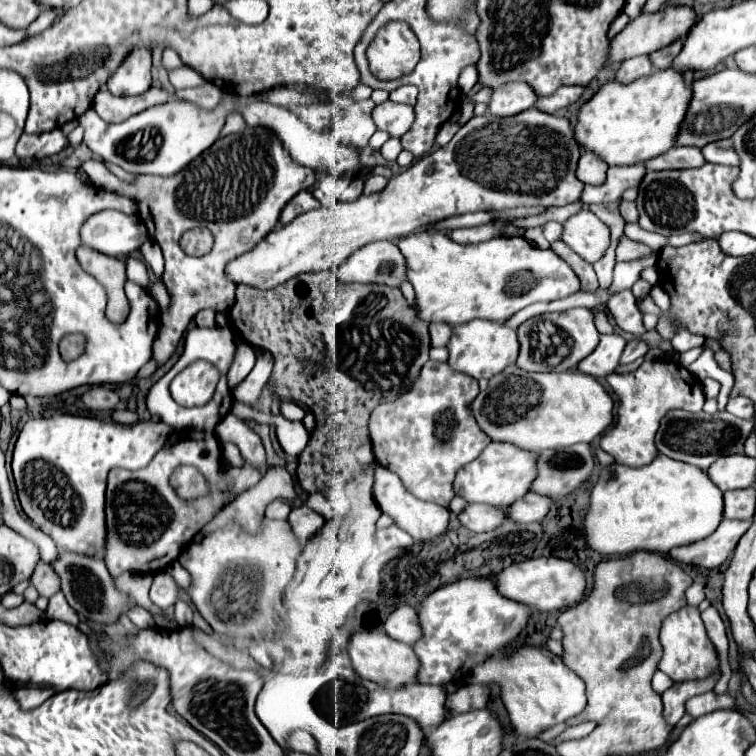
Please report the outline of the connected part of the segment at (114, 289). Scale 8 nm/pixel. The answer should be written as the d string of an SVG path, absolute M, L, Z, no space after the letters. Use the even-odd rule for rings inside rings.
M85 245L77 249L77 261L89 275L93 275L105 287L109 297L107 317L115 323L121 323L127 317L127 309L129 309L123 289L127 283L125 261L103 255L95 249L87 249Z

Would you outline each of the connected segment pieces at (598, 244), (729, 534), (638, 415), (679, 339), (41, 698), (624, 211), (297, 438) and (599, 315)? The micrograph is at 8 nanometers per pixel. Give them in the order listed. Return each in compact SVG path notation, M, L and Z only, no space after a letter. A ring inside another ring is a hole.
M581 209L565 221L563 241L587 263L599 261L609 247L609 227L589 209Z
M723 519L719 523L719 529L715 529L711 537L705 537L703 541L695 541L691 545L675 547L671 549L669 557L685 565L697 565L705 569L719 567L727 559L727 555L733 553L741 535L749 529L749 525L751 525L749 521Z
M643 361L637 371L611 373L607 383L619 399L617 423L601 437L599 445L603 451L613 455L617 463L629 467L643 467L655 459L655 433L659 429L659 421L667 415L669 409L695 409L695 413L699 413L705 403L701 381L697 381L677 363Z
M679 329L679 331L673 335L673 339L671 339L671 345L673 345L673 349L675 349L677 353L685 353L685 351L689 351L689 349L693 349L693 347L701 347L703 343L705 343L705 337L693 335L693 333L689 333L687 329Z
M19 687L15 695L21 709L31 711L31 709L37 709L41 703L45 703L49 697L53 697L55 691L49 687Z
M621 201L621 205L619 205L619 211L621 211L621 215L623 215L623 219L625 219L627 223L637 223L637 219L639 219L639 213L637 213L637 207L635 207L635 203L631 203L631 201Z
M273 415L271 423L275 425L275 433L277 433L277 439L279 439L283 451L287 455L297 457L309 441L309 431L303 427L303 423L301 421L289 421L281 415Z
M593 309L593 311L595 311L595 325L597 325L599 333L613 333L613 327L611 327L607 315L603 311L599 311L599 309Z

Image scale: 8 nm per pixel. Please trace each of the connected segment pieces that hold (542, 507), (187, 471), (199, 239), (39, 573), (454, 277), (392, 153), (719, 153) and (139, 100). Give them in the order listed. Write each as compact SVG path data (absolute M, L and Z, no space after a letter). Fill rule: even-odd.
M529 491L527 495L523 495L519 501L515 501L513 505L509 505L505 509L507 519L515 521L515 523L533 523L533 521L541 521L551 507L551 499L537 495L533 491Z
M181 465L179 469L175 469L175 473L171 475L171 487L175 487L177 497L187 501L209 493L207 479L195 467L187 467L187 465Z
M203 227L191 229L181 237L181 247L189 255L203 255L203 251L209 251L211 245L213 245L213 237Z
M39 561L39 567L35 567L35 573L31 575L31 581L29 581L37 591L39 595L53 595L55 591L59 591L59 577L57 573L53 571L51 565Z
M417 231L409 237L399 239L397 247L401 249L407 261L407 279L415 289L415 301L419 309L419 317L427 323L445 321L449 325L461 325L473 319L491 319L491 321L507 321L511 315L521 311L523 307L537 303L537 301L555 301L569 297L579 291L579 277L575 271L551 249L539 249L523 237L495 237L485 243L477 245L459 245L451 241L445 233L431 233L431 231ZM519 277L519 293L509 295L507 287L517 281Z
M391 137L389 141L383 143L381 147L381 155L387 159L387 161L395 161L397 155L401 151L401 143L399 143L399 138Z
M731 139L713 141L713 143L705 145L701 151L703 151L703 155L705 155L705 159L709 163L739 167L739 157L735 157L735 149L733 149L733 141Z
M101 87L95 95L95 113L107 123L121 123L131 115L137 115L153 105L169 101L171 95L163 89L151 87L139 97L115 97L109 93L107 87Z

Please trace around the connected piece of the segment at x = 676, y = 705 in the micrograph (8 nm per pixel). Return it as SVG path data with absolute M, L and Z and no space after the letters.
M719 671L715 673L715 677L703 679L703 681L681 681L681 683L673 683L671 689L667 689L665 693L661 693L663 699L663 719L667 721L667 725L677 725L677 721L685 715L685 703L689 697L693 695L701 695L705 691L711 691L715 687L719 679Z

